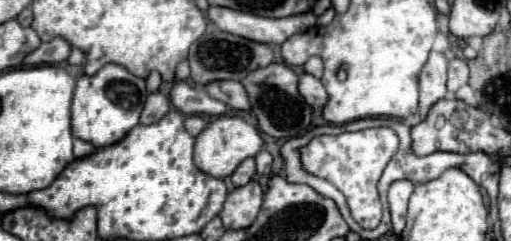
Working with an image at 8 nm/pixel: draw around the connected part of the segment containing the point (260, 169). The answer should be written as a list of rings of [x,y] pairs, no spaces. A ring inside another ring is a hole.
[[[261,150],[257,156],[255,156],[255,166],[257,166],[257,174],[271,174],[271,154],[267,150]]]

